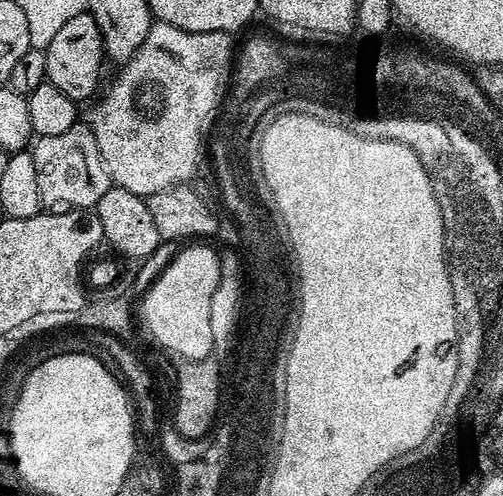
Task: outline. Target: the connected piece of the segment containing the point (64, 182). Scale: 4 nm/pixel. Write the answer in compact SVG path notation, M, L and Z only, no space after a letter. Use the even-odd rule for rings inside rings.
M75 124L61 136L44 136L33 143L32 153L36 160L36 180L40 187L40 200L47 211L63 214L69 210L89 211L97 207L100 196L111 188L110 173L106 171L94 131L86 124Z

